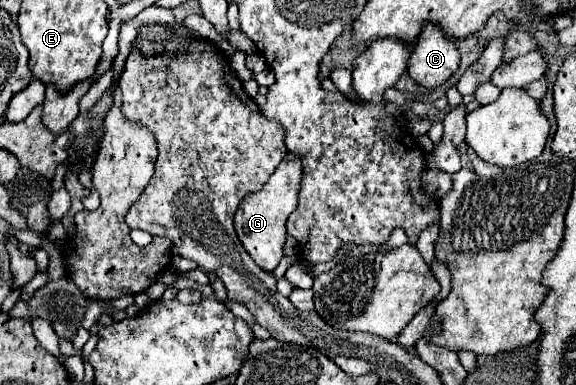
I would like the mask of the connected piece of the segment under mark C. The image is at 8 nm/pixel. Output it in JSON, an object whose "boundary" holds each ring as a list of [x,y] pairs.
{"boundary":[[[425,25],[407,63],[409,77],[427,89],[435,89],[443,85],[457,67],[459,51],[453,41],[443,37],[435,25]]]}

